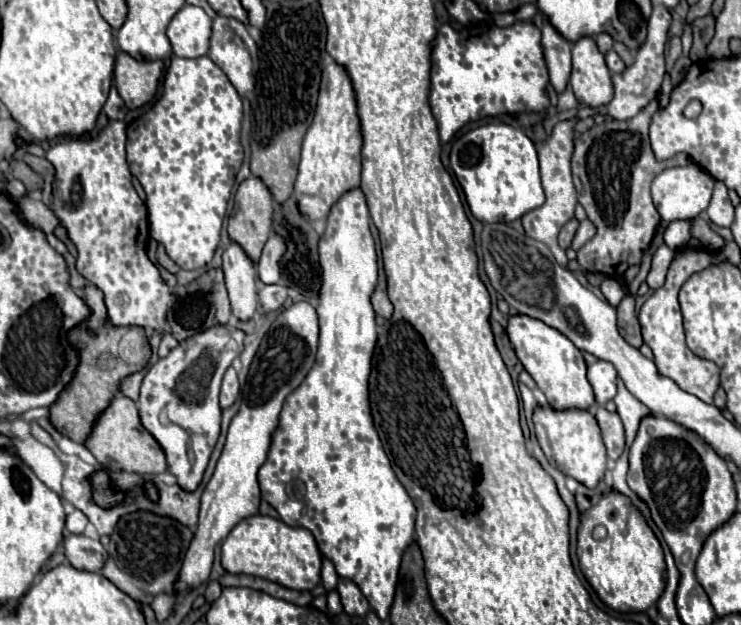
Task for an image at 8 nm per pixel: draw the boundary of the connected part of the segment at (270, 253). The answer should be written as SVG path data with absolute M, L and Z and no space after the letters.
M273 236L267 240L257 272L259 272L259 280L265 284L275 284L281 278L281 252L285 252L285 240L281 240L281 236Z

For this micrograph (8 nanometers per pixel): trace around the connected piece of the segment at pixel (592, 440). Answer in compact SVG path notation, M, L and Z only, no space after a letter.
M537 406L533 412L533 424L535 424L537 440L547 460L565 476L575 478L587 488L595 488L607 468L607 454L595 416L589 410L579 410L579 408L555 410L549 406L547 408Z

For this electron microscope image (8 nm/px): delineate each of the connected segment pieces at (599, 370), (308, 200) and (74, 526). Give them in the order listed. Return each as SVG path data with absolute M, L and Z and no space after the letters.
M597 360L595 364L589 366L587 380L589 380L589 384L595 392L595 402L597 404L605 404L605 402L613 400L613 396L617 392L617 386L615 386L617 372L615 372L613 364L609 364L605 360Z
M331 62L323 68L321 88L313 122L305 134L295 196L299 210L311 220L325 220L337 198L357 188L361 182L361 122L357 120L357 100L353 82L341 64Z
M73 510L67 516L67 522L65 522L65 530L67 532L71 532L71 534L83 534L85 526L87 526L87 516L81 510Z

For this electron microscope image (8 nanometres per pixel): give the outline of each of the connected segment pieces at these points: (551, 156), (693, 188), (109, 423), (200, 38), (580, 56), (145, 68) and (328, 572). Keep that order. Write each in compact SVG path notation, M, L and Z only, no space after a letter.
M573 120L567 122L559 122L553 128L553 134L549 136L549 140L545 144L539 146L539 164L541 164L541 184L543 190L547 194L547 200L543 206L527 212L523 216L523 228L525 234L533 240L539 240L543 244L547 244L547 248L553 252L555 260L565 266L567 264L567 256L565 250L557 244L557 234L559 230L573 218L573 210L577 204L575 198L575 186L571 182L571 154L573 154Z
M691 162L691 164L683 166L683 168L667 168L667 170L663 170L653 180L651 194L653 194L655 208L661 214L663 222L671 224L673 220L693 220L703 210L707 210L713 186L715 186L715 180L701 166L697 166L697 164Z
M123 394L113 396L109 408L101 412L101 416L93 422L91 434L85 440L85 448L95 456L99 464L107 464L111 470L139 472L143 476L155 476L167 470L165 454L157 440L141 426L137 416L137 404Z
M185 4L169 22L167 38L179 58L199 58L209 50L211 18L203 8Z
M581 38L573 44L571 88L579 102L599 108L613 100L613 80L605 56L597 50L593 38Z
M119 52L115 60L115 88L127 108L147 104L159 86L163 60L133 60L127 52Z
M323 568L321 570L321 582L323 582L323 586L325 586L325 590L327 592L331 592L331 590L335 590L335 586L337 586L337 572L335 572L335 568Z

